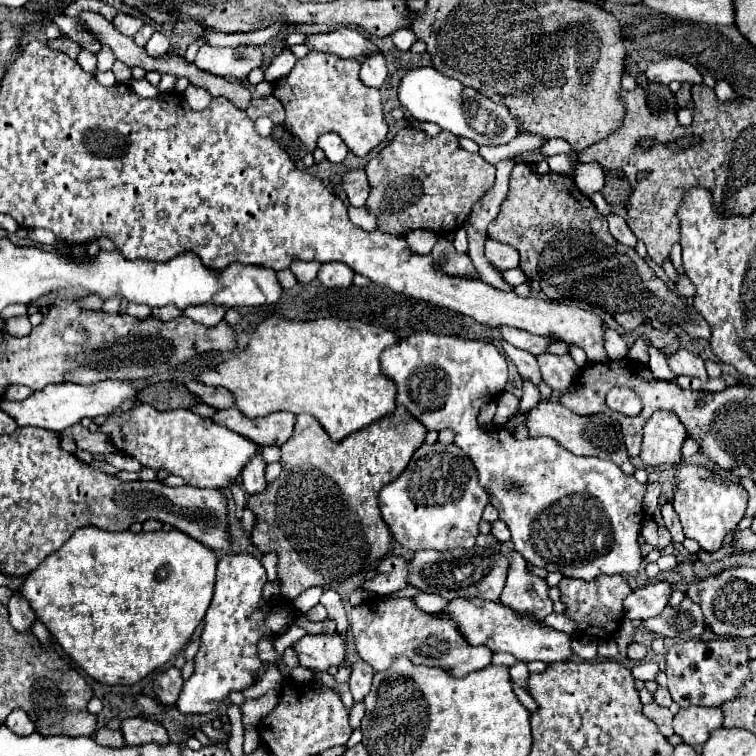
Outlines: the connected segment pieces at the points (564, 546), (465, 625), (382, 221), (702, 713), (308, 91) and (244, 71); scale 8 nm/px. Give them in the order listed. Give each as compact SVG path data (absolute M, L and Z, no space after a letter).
M418 332L400 338L394 346L386 348L380 354L380 370L396 384L396 402L406 406L428 430L454 430L454 444L472 458L480 484L486 486L490 502L500 512L500 520L504 520L512 532L514 548L528 564L582 580L594 580L600 574L630 574L640 568L642 554L638 534L644 522L642 498L646 494L646 484L640 484L634 476L624 474L610 460L576 456L562 450L550 438L516 440L504 428L494 428L488 432L480 430L476 420L480 404L486 402L486 396L490 398L490 394L500 394L508 380L506 358L494 344Z
M456 598L450 600L448 606L444 606L442 612L438 614L448 614L458 632L464 636L464 640L470 646L488 646L492 652L510 652L516 656L516 660L532 662L532 660L542 660L546 664L552 662L562 662L572 656L570 648L570 636L564 632L558 632L550 626L542 626L530 618L518 616L514 610L510 610L504 604L496 604L492 600L484 598Z
M402 128L394 140L366 164L366 176L370 184L370 196L364 204L376 218L378 230L392 236L406 236L410 230L430 230L436 234L448 234L460 228L472 206L492 188L496 168L486 162L480 154L472 154L464 150L458 142L458 136L452 132L440 132L438 136L428 136L422 130Z
M688 706L680 710L674 720L674 732L684 740L688 746L702 746L708 740L708 734L722 726L722 710L720 708L706 708L706 706Z
M310 52L296 62L292 72L280 80L276 98L286 110L286 130L298 136L310 150L324 132L336 132L350 152L364 158L388 136L388 124L382 114L380 92L370 90L358 78L360 62L326 52Z
M202 46L196 56L196 66L224 78L246 78L254 68L264 64L260 46Z

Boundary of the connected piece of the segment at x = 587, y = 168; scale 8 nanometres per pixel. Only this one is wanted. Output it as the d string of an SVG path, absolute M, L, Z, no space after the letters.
M590 162L590 164L580 164L576 168L576 178L574 178L578 190L582 194L586 194L588 198L592 194L596 194L602 186L604 186L604 170L600 168L600 164Z

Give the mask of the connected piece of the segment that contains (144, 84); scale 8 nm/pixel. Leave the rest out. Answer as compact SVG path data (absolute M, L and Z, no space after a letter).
M144 78L144 80L134 80L134 82L130 84L130 88L132 88L138 96L142 96L142 98L152 98L152 96L158 94L158 88L152 86L146 78Z

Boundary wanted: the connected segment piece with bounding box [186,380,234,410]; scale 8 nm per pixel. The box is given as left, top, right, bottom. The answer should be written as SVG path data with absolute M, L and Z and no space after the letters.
M196 380L188 382L186 388L188 388L200 402L204 402L204 404L208 404L208 406L212 406L212 408L222 410L222 408L234 406L234 396L232 396L226 388L212 388L212 386L200 384L200 382L196 382Z

